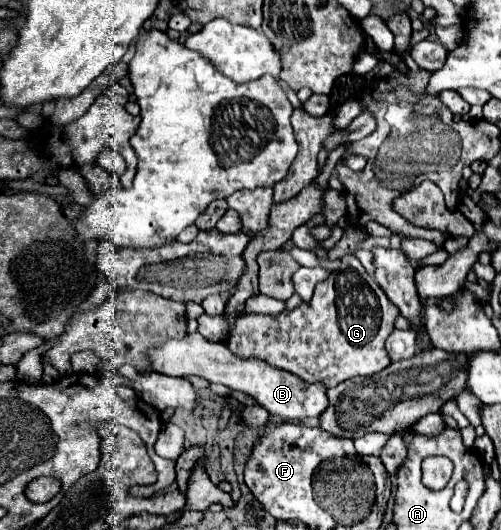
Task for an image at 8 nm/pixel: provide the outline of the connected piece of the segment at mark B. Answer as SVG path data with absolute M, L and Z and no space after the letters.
M194 332L182 340L168 340L156 350L150 352L150 362L156 372L168 376L190 376L198 374L208 382L224 384L230 390L240 390L256 398L256 402L266 408L272 416L280 416L282 420L302 420L302 418L320 418L322 410L326 410L326 386L322 382L304 382L302 378L278 370L264 360L258 358L238 358L228 350L226 344L210 342L202 338L202 334Z

